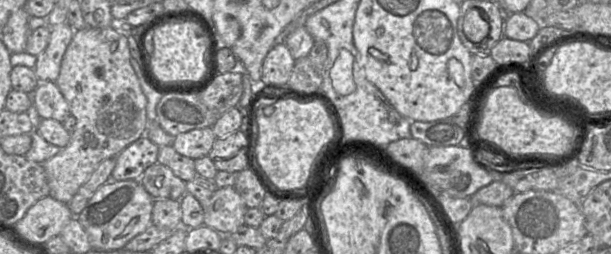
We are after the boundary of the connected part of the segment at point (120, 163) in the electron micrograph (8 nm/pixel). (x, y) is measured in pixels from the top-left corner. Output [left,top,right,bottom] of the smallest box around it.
[109,136,159,181]

